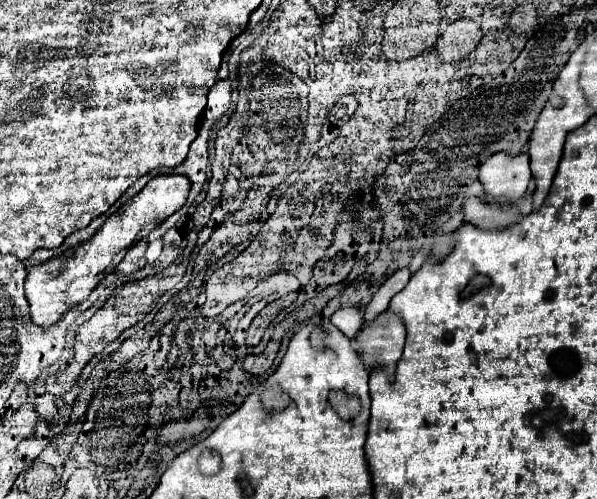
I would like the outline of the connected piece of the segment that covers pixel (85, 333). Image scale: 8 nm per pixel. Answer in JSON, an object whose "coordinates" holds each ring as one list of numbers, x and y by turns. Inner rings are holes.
{"coordinates":[[146,277,146,279,138,279,138,281,132,281,132,283,126,283,124,285,124,291,120,295,112,295,104,301,104,305,84,323,78,327,76,331,76,339,74,339,74,357,72,361,68,363,68,367,64,371,56,371,54,375,48,375,46,381,44,381,44,387,48,393,56,395,56,397,62,397,66,391,70,391,70,387,76,383,80,371,84,369,84,365,96,355,96,353,102,353,104,347,118,339,120,333,136,323,140,323,150,311,152,307,156,305,158,301,158,295,160,293,160,281,156,277]]}

